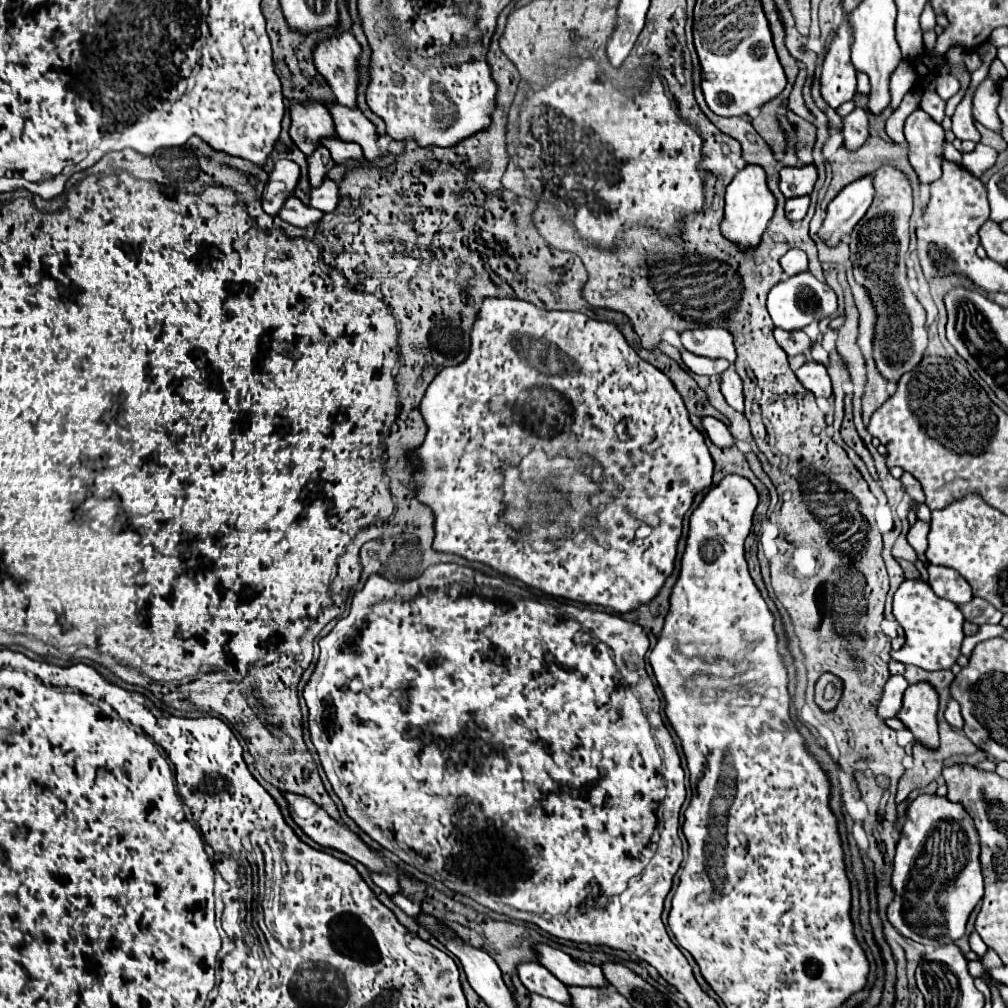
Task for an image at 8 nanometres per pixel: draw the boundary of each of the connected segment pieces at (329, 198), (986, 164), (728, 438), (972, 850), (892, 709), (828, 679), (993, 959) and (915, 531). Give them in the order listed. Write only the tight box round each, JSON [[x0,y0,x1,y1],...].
[[310,178,338,212],[962,144,998,176],[702,418,736,448],[888,794,984,944],[878,675,909,718],[816,672,842,710],[982,948,1004,974],[908,522,928,554]]

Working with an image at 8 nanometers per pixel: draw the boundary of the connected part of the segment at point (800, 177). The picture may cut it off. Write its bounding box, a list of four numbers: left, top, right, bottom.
[780,164,818,198]

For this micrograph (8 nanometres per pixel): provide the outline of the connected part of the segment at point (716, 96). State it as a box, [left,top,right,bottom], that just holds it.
[694,2,786,116]

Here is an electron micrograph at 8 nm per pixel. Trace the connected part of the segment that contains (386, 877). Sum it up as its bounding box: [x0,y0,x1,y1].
[372,872,400,896]

